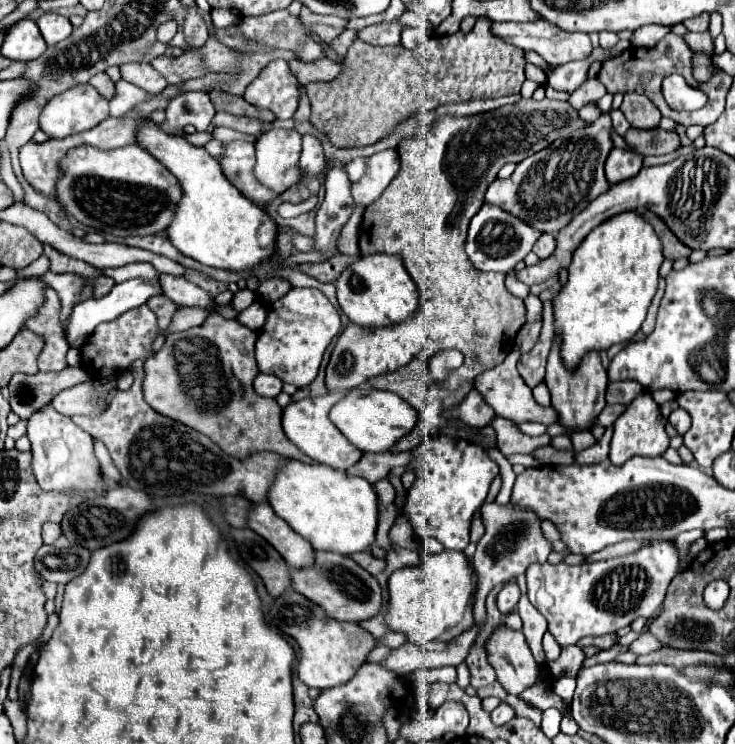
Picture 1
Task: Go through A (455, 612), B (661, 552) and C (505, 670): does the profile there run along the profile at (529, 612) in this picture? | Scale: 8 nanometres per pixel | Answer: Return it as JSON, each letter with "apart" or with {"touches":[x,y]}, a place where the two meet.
{"A":"apart","B":{"touches":[537,610]},"C":{"touches":[527,643]}}

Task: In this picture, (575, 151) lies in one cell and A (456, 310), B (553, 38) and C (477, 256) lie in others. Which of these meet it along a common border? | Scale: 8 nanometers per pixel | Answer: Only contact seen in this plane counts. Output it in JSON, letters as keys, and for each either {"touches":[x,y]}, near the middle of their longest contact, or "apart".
{"A":{"touches":[551,144]},"B":"apart","C":{"touches":[514,216]}}

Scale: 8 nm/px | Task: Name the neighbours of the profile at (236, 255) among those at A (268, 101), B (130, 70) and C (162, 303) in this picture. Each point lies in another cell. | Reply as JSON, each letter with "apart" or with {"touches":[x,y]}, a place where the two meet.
{"A":"apart","B":"apart","C":"apart"}

